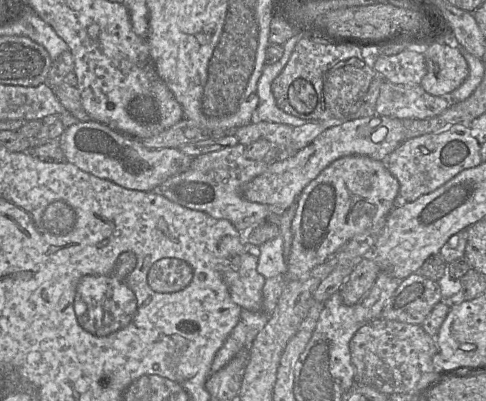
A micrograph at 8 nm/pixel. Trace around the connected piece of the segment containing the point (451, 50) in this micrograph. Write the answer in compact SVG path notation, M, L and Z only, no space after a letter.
M434 42L420 51L424 54L427 73L419 86L429 94L448 97L467 78L469 67L460 47L450 46L442 42Z

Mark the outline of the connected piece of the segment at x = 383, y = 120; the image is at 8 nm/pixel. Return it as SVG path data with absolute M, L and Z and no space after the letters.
M380 115L345 120L327 127L310 144L287 158L270 161L268 168L242 190L243 197L251 202L265 204L270 208L270 219L277 219L296 200L304 188L335 160L362 155L384 161L399 145L406 140L403 121L396 117Z

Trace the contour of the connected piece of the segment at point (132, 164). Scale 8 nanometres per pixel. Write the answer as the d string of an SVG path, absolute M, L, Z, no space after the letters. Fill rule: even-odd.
M91 119L66 127L59 141L65 162L123 188L145 192L152 192L168 178L187 171L193 160L177 148L146 148L139 139Z

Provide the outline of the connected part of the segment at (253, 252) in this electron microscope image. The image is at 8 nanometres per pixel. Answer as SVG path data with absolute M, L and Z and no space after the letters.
M249 247L248 252L224 259L216 265L234 303L250 311L260 311L263 306L266 278L257 271L258 249Z

